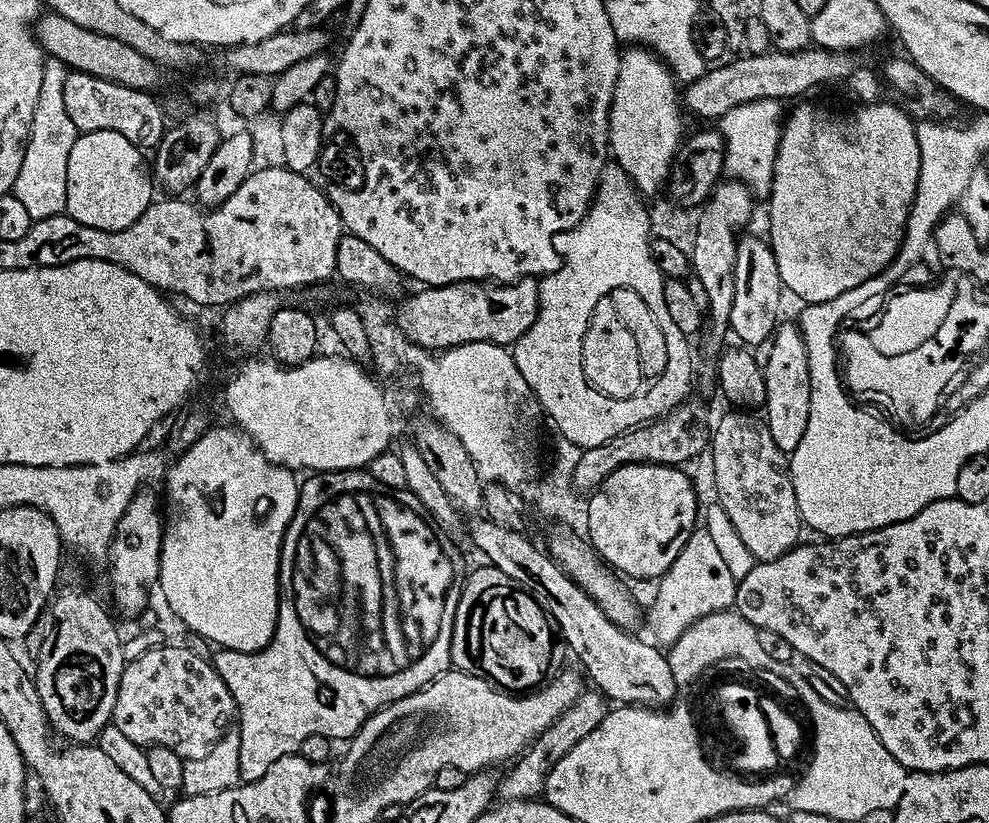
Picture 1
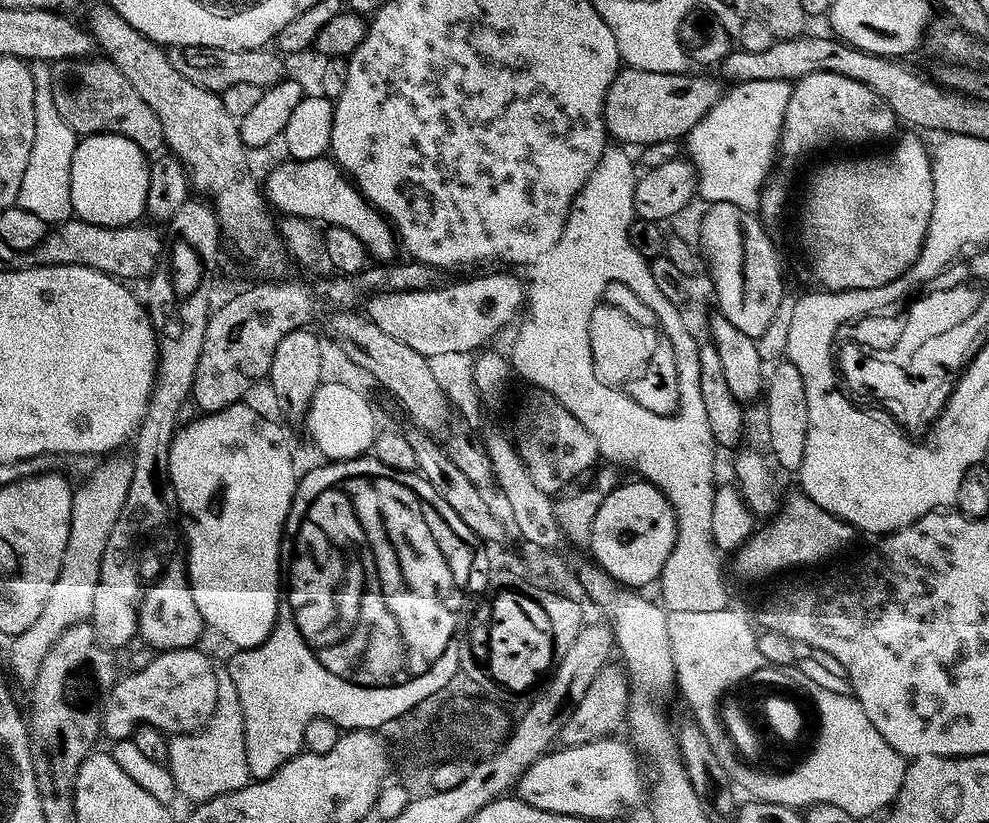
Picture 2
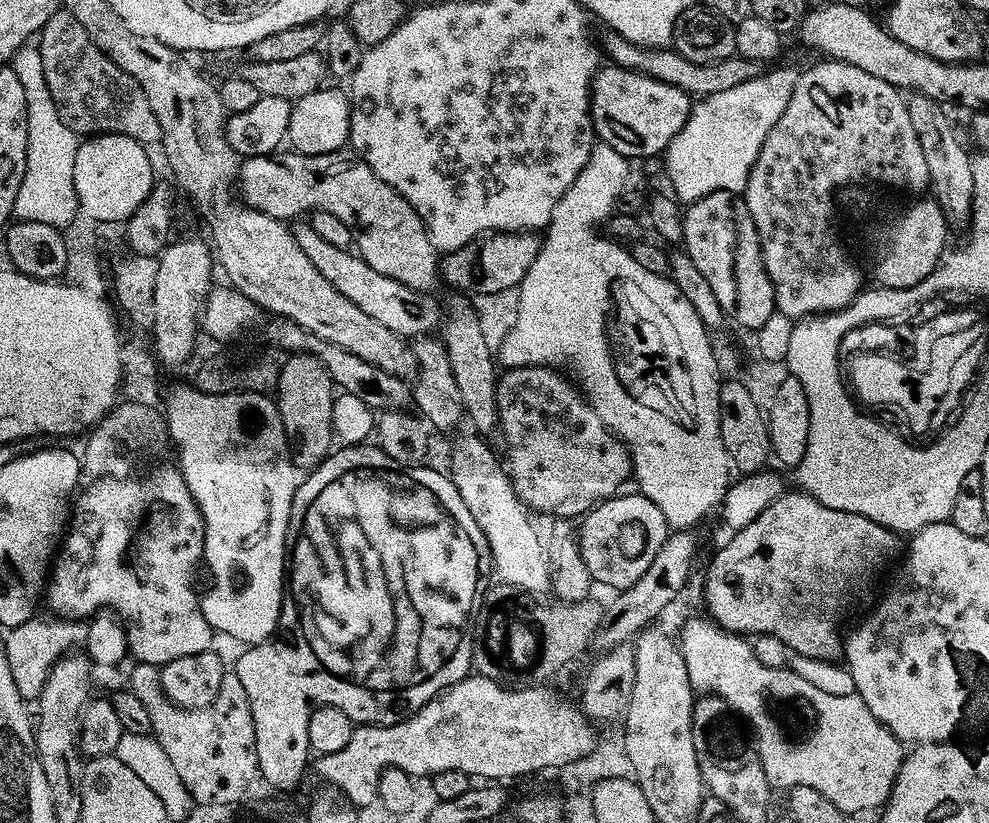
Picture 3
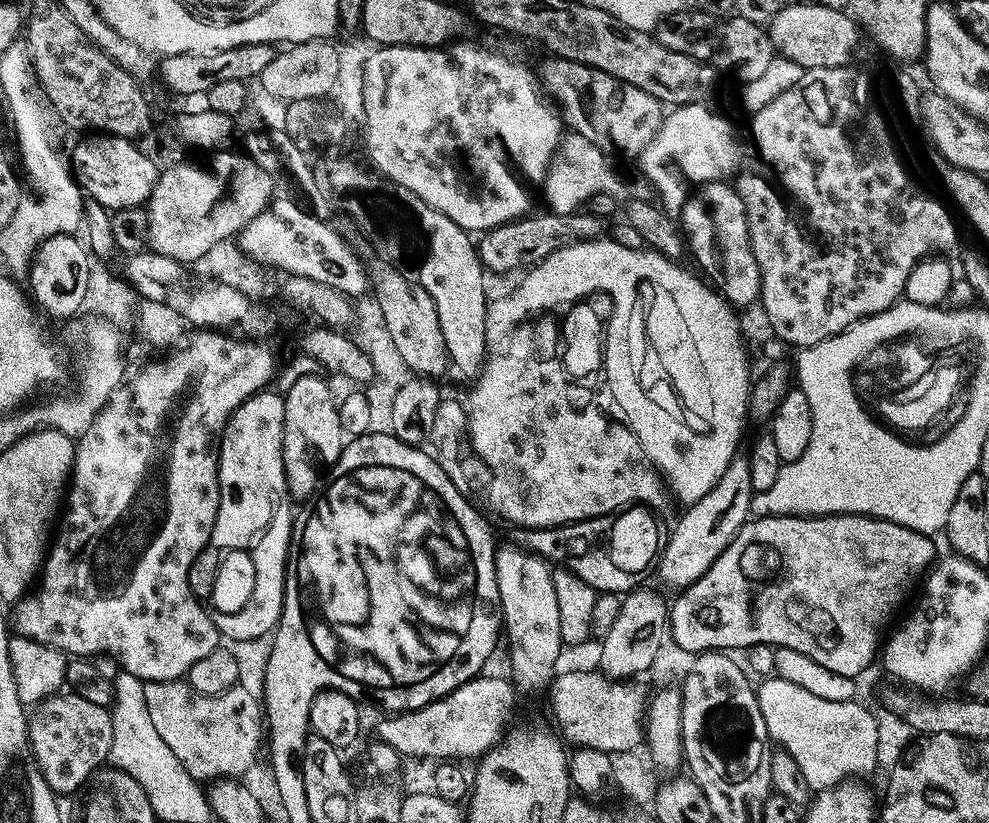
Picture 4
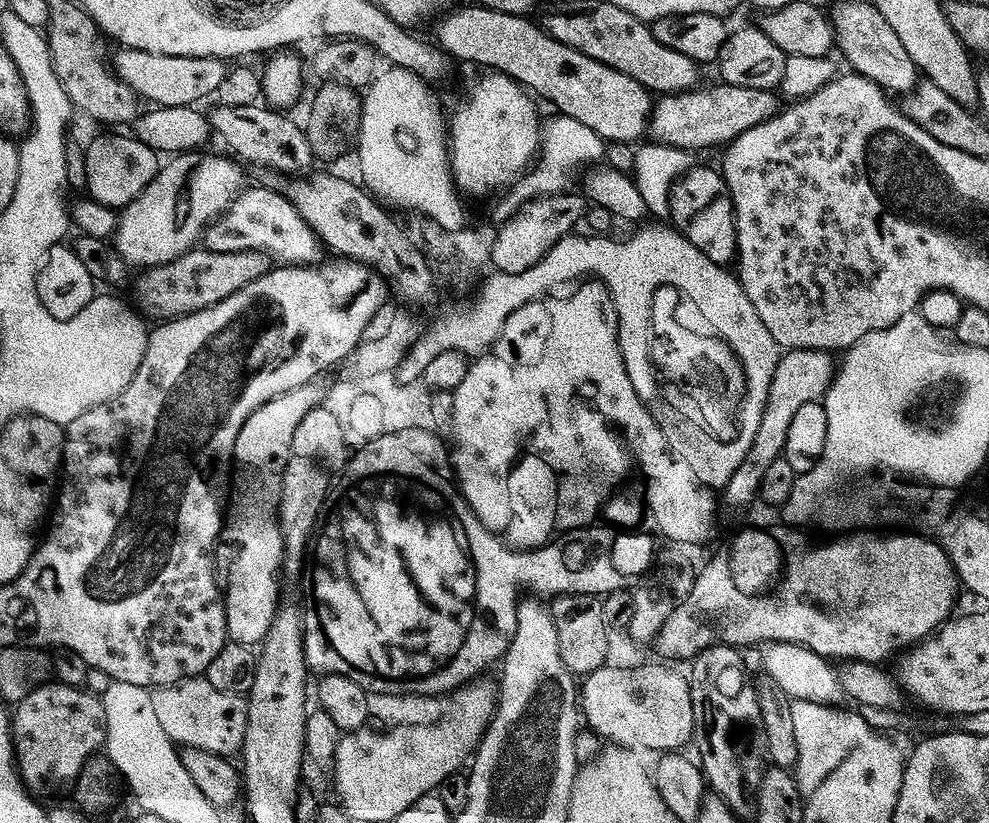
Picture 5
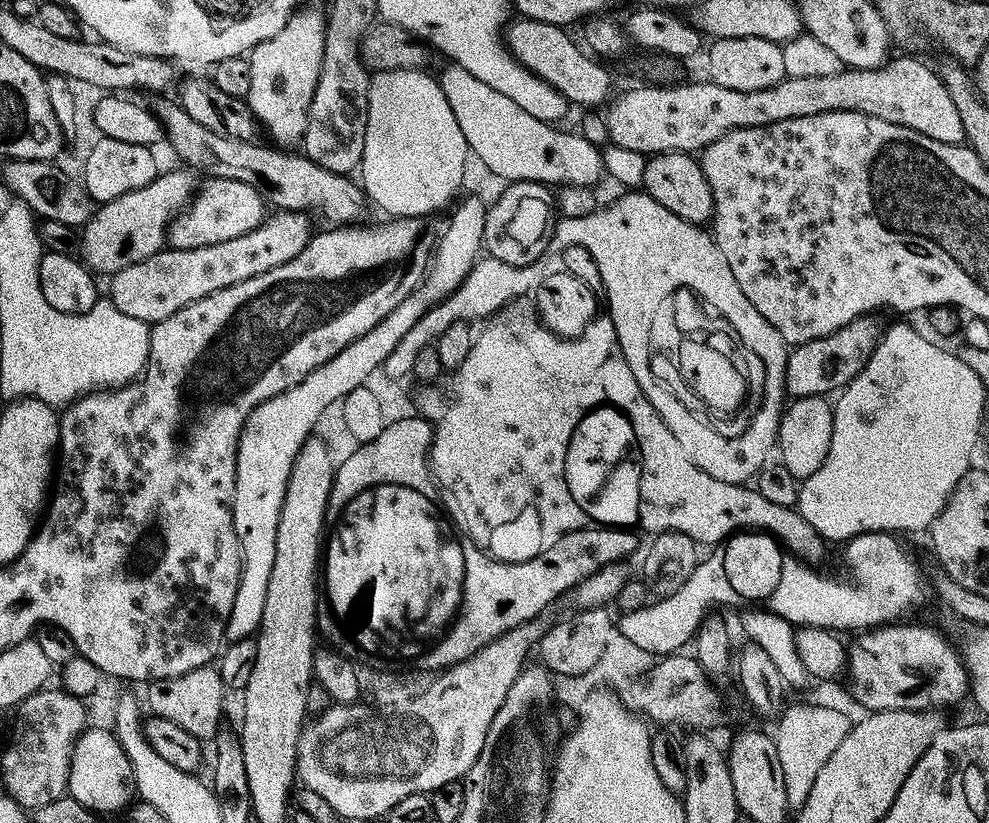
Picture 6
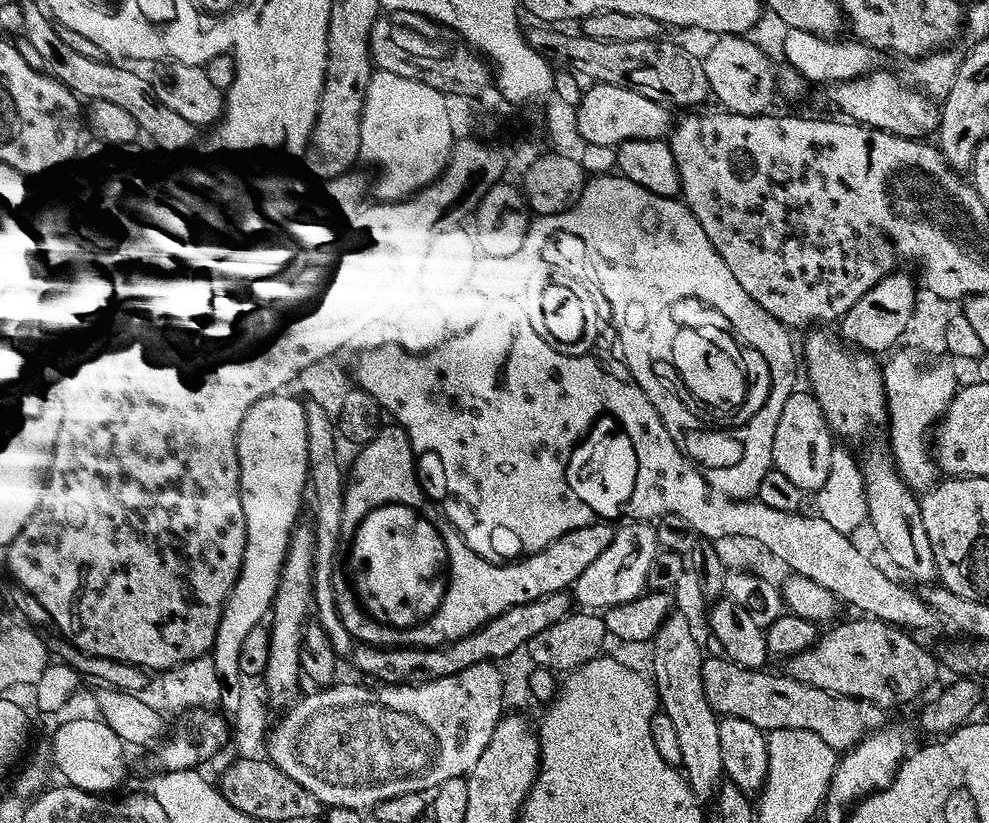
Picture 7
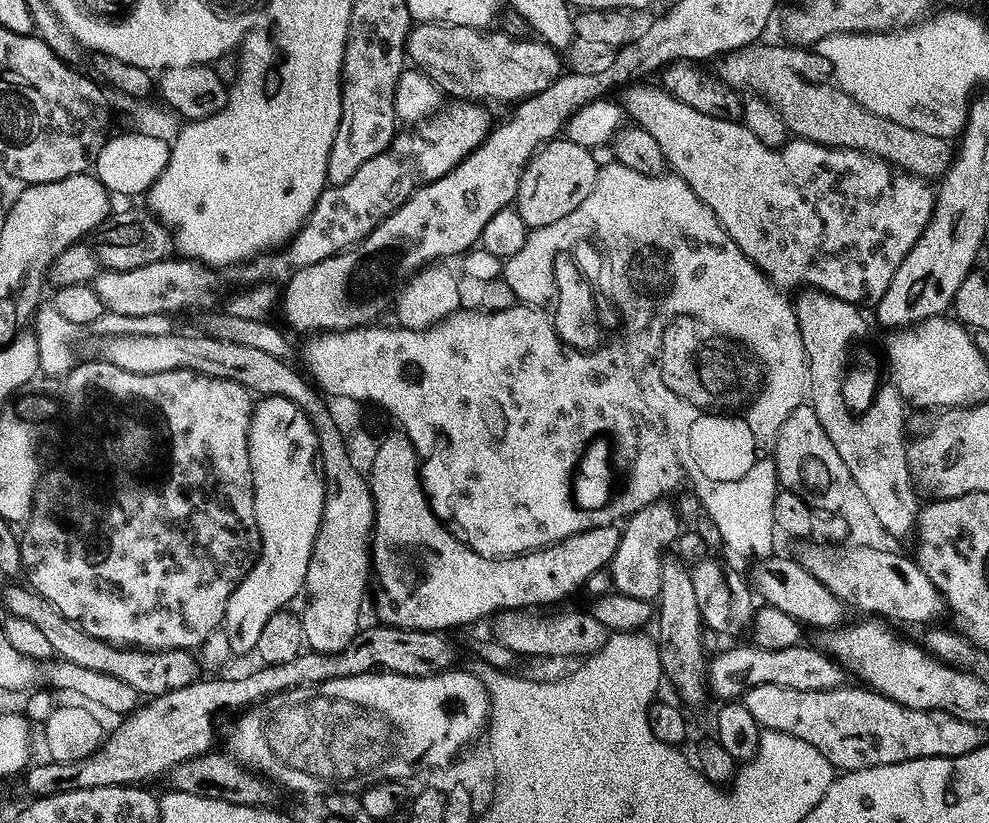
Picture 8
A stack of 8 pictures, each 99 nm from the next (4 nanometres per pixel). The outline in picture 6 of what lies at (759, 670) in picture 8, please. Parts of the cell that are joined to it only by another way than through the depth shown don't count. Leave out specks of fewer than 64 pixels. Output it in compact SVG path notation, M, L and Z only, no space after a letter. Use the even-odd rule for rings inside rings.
M893 622L878 628L861 631L853 644L847 645L848 662L846 677L852 696L869 713L890 710L923 711L924 709L944 710L947 704L956 704L970 692L968 672L960 653L936 628L924 624Z

